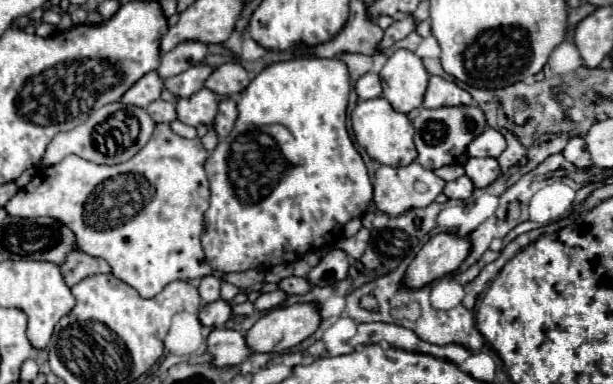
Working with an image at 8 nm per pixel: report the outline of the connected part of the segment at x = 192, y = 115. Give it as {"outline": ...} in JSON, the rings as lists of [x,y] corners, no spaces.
{"outline":[[[200,89],[192,97],[178,99],[176,111],[178,111],[178,119],[186,125],[192,127],[212,125],[218,111],[218,99],[210,89]]]}

